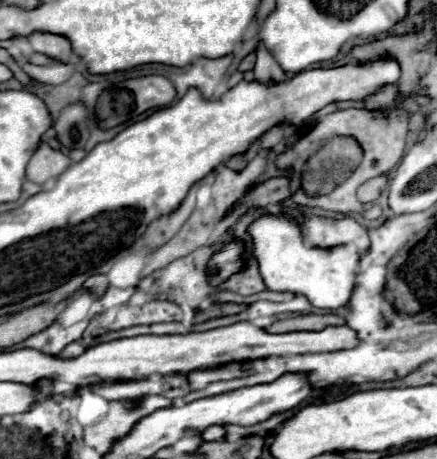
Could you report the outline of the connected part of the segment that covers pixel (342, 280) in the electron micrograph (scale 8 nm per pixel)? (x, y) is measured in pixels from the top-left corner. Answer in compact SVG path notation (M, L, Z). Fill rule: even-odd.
M262 214L252 224L248 224L246 232L252 240L250 254L258 262L258 272L268 290L304 294L310 298L312 306L326 310L336 310L348 302L356 284L356 250L350 250L348 246L332 246L332 250L308 246L302 236L300 220L288 220L276 214Z

